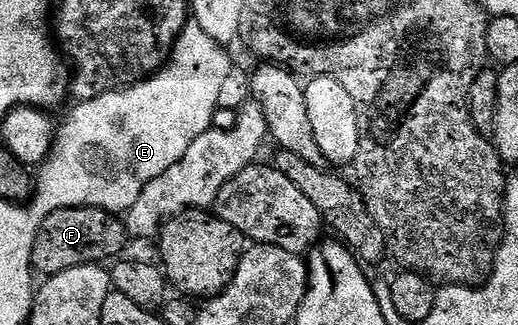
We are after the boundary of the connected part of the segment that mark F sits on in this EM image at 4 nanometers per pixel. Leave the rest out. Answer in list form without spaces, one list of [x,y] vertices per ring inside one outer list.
[[[98,207],[59,209],[51,213],[51,217],[43,221],[43,225],[39,225],[33,246],[32,268],[34,272],[41,274],[42,271],[42,276],[48,277],[67,269],[75,269],[79,265],[101,265],[106,262],[104,259],[116,260],[130,240],[124,218],[112,211],[104,211]]]

